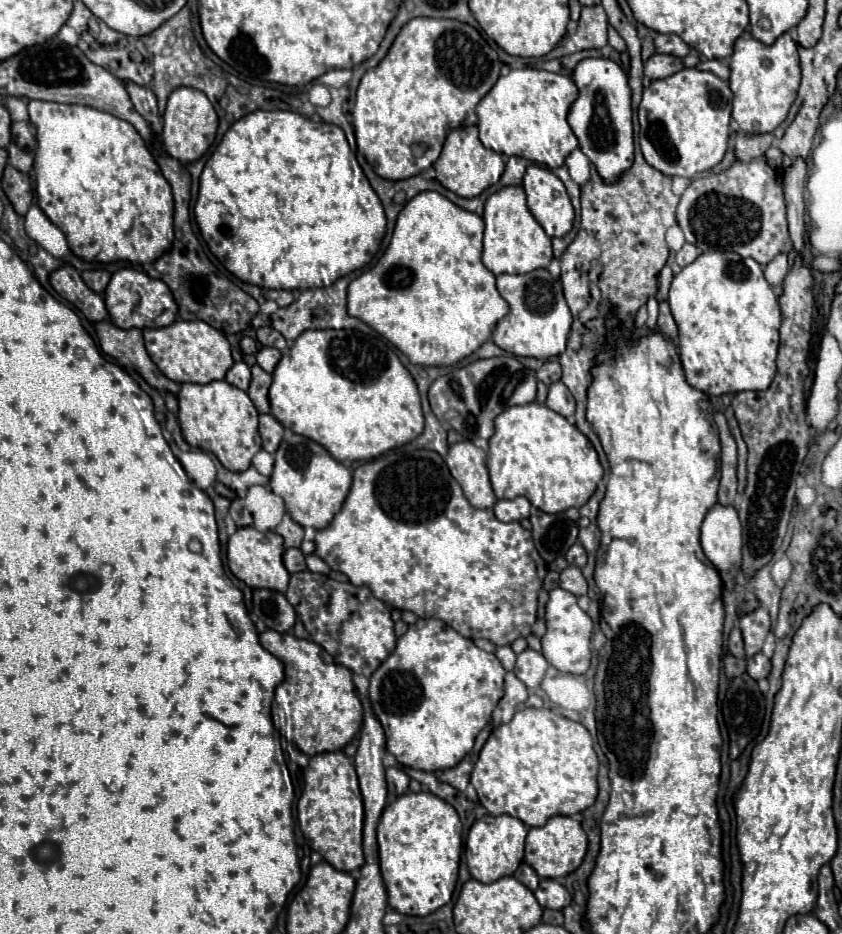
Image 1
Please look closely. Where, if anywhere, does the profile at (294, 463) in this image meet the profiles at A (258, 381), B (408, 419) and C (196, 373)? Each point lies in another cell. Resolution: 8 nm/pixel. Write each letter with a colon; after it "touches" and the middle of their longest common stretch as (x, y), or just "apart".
A: apart
B: touches (319, 445)
C: apart

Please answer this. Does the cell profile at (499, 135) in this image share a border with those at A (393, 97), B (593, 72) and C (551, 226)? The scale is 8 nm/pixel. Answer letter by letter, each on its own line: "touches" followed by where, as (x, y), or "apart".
A: touches (483, 97)
B: touches (569, 111)
C: touches (542, 164)

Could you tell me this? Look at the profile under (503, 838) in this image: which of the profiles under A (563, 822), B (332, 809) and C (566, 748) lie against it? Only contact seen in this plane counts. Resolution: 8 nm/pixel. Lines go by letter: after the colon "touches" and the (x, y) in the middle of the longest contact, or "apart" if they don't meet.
A: touches (524, 844)
B: apart
C: touches (512, 816)

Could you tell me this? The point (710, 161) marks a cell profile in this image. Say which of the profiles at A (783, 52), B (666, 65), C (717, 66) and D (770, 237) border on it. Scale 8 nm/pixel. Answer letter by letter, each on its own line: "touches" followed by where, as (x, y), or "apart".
A: touches (731, 101)
B: touches (668, 75)
C: touches (711, 73)
D: touches (699, 174)

